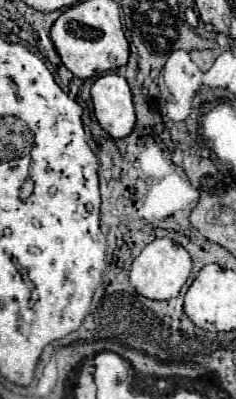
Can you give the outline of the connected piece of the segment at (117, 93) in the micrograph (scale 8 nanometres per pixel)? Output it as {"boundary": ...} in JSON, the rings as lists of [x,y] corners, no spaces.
{"boundary":[[[117,73],[101,75],[91,87],[93,111],[99,125],[115,139],[127,137],[135,125],[131,91],[125,77]]]}

